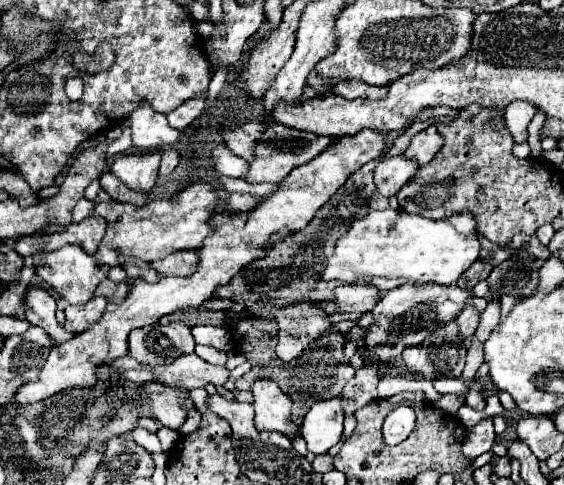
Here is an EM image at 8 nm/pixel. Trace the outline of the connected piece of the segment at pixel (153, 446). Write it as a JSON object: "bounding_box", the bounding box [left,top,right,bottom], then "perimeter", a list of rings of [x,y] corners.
{"bounding_box":[132,427,167,454],"perimeter":[[[138,427],[132,432],[132,436],[134,441],[144,447],[150,454],[167,454],[155,433]]]}

